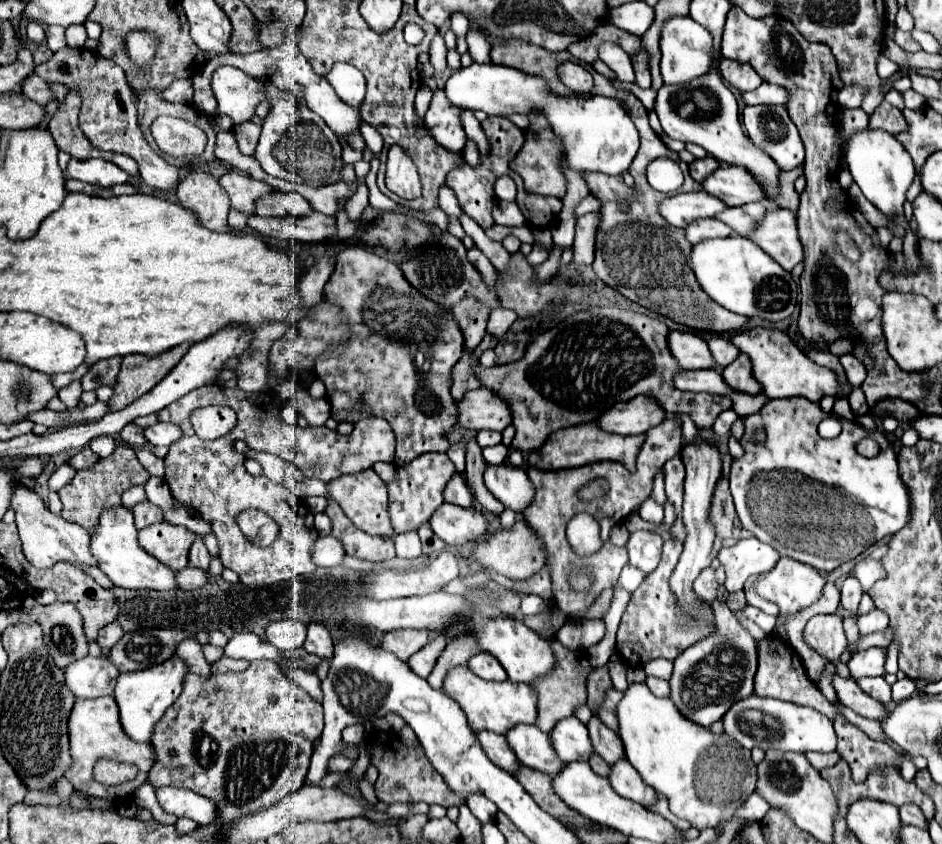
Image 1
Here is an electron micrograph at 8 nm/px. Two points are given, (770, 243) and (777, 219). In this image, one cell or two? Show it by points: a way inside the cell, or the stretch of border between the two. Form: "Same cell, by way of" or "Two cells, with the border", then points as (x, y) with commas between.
Same cell, by way of (767, 234)

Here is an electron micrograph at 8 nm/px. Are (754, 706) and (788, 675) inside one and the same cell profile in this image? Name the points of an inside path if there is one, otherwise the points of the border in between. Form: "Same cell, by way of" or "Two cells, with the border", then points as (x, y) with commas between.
Two cells, with the border (754, 694), (764, 698), (775, 698), (784, 702), (791, 702), (798, 706), (814, 708), (814, 710), (821, 712), (833, 721)

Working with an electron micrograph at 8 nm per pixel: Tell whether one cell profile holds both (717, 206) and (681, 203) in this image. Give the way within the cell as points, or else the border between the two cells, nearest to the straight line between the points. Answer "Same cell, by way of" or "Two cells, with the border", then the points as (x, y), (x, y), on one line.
Same cell, by way of (709, 205)

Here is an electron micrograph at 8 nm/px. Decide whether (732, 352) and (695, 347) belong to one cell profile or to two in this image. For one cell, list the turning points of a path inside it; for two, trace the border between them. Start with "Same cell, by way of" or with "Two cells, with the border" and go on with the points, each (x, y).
Two cells, with the border (707, 341), (711, 355), (715, 358), (715, 363), (719, 364), (719, 367)

